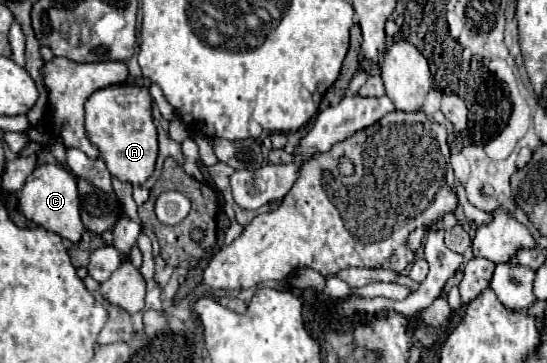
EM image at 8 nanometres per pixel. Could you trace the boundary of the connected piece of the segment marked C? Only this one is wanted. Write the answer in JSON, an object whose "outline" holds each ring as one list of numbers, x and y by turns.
{"outline":[[38,165,26,179,26,185,20,193,20,209,26,219,34,221,38,227,46,231,58,233,62,239,70,239,72,243,80,241,84,233,84,225,80,221,80,205,78,205,78,189,76,179,60,165]]}

